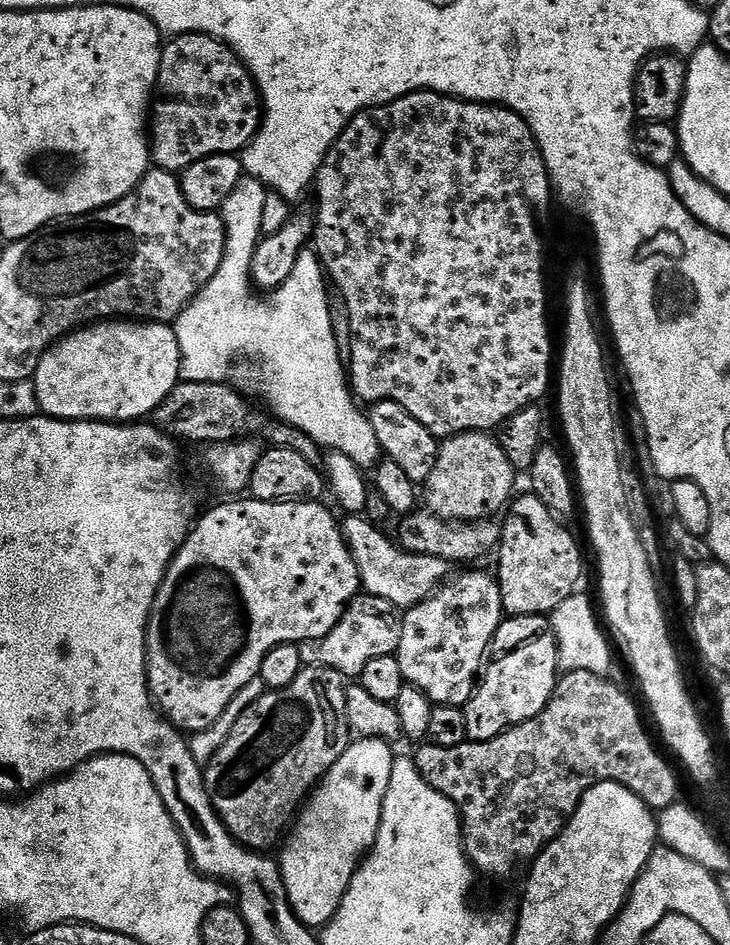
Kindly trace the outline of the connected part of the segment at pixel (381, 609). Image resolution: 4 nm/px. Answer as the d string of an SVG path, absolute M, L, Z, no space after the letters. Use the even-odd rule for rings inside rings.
M357 595L330 634L318 641L306 640L300 645L302 662L306 666L333 668L345 678L359 678L362 670L366 670L366 665L374 662L374 658L395 656L402 638L401 619L401 613L390 602L386 602L386 598Z

